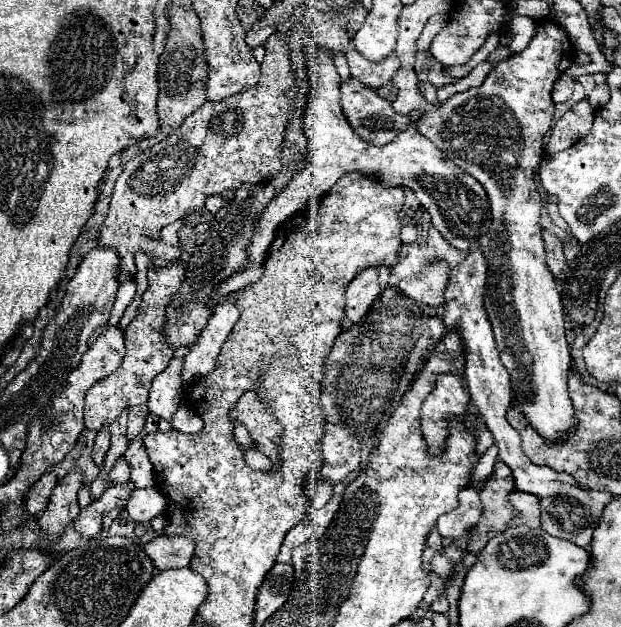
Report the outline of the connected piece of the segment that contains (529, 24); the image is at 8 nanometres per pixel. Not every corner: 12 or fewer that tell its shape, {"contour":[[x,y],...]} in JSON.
{"contour":[[511,18],[511,52],[527,48],[535,34],[535,20]]}

